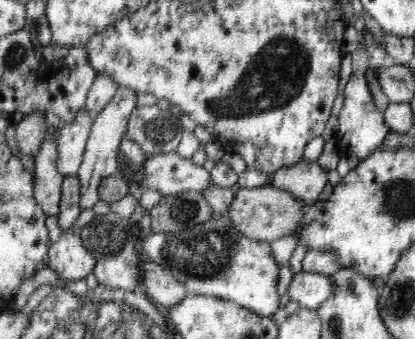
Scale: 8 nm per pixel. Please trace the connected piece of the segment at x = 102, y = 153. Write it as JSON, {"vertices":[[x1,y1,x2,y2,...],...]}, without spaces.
{"vertices":[[119,86,115,96,105,105,99,114,96,114,86,142,86,149,82,163,77,172,81,181,81,192,79,199,80,210,91,210,99,201,100,182,111,175,118,175,121,138,126,130,126,124,130,120,130,114,136,109,136,91,129,87]]}

